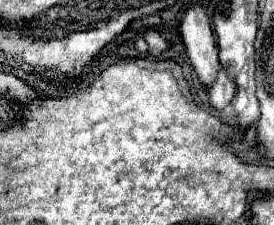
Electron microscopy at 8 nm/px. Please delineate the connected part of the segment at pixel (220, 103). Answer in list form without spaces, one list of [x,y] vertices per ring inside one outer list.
[[[220,67],[216,81],[208,87],[208,97],[210,97],[210,105],[218,111],[222,111],[234,97],[234,83],[226,71],[226,67]]]

